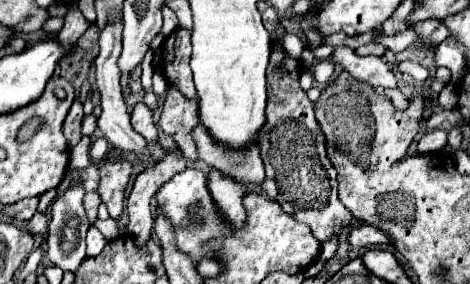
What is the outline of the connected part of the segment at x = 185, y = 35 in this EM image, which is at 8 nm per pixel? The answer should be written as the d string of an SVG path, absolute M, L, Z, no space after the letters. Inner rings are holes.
M177 28L173 34L165 38L163 72L167 80L171 80L171 84L181 94L185 94L189 100L197 100L191 68L189 68L189 58L191 58L191 32Z

